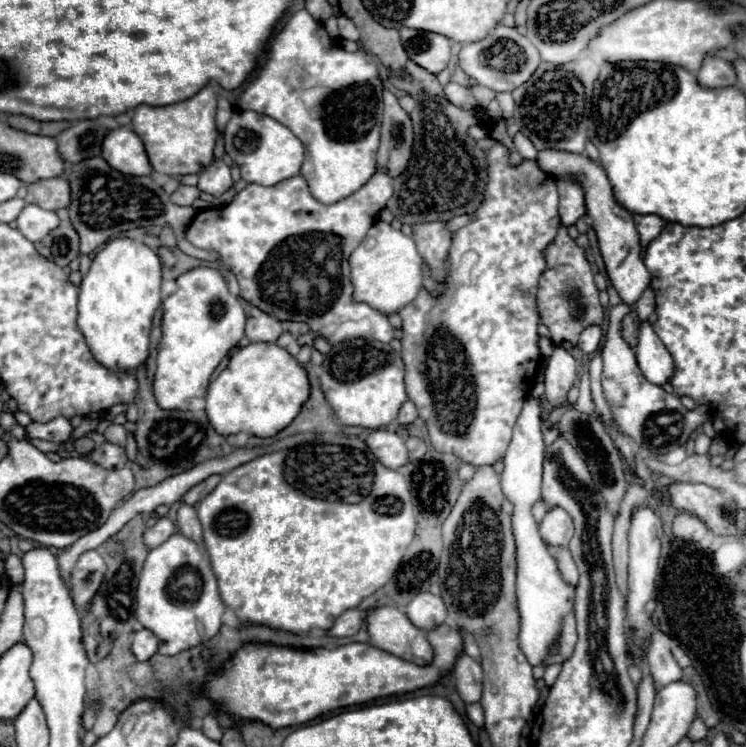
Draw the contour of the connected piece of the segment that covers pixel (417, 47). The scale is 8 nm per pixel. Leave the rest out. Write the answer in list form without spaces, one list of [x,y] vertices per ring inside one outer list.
[[[401,28],[401,42],[407,52],[407,56],[419,64],[421,68],[439,74],[451,56],[451,40],[433,34],[433,32],[421,32],[421,30],[411,30],[411,28]]]

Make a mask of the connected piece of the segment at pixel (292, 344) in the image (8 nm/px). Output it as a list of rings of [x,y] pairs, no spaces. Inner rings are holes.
[[[287,330],[279,336],[279,340],[277,340],[277,344],[281,346],[281,348],[285,348],[289,354],[293,354],[293,356],[297,356],[297,352],[299,352],[299,342],[297,342],[297,338],[293,336],[293,334],[289,334]]]

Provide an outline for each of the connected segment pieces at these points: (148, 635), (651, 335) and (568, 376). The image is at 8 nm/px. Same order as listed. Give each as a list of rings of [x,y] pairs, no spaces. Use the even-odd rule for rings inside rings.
[[[139,630],[133,634],[131,650],[137,660],[149,660],[153,654],[157,654],[157,638],[149,630]]]
[[[649,320],[641,322],[637,340],[639,342],[635,346],[635,358],[643,376],[657,386],[665,384],[673,374],[673,358],[655,334],[653,324]]]
[[[561,346],[549,356],[545,372],[545,398],[553,406],[563,406],[567,402],[567,392],[577,378],[577,360]]]

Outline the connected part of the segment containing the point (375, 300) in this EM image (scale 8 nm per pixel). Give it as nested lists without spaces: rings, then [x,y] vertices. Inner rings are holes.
[[[377,220],[365,240],[357,246],[353,256],[349,258],[351,264],[351,282],[355,286],[355,300],[373,306],[383,314],[399,312],[405,304],[409,304],[421,290],[423,276],[421,264],[423,258],[417,252],[415,240],[405,236],[401,230],[395,230],[391,224]]]

